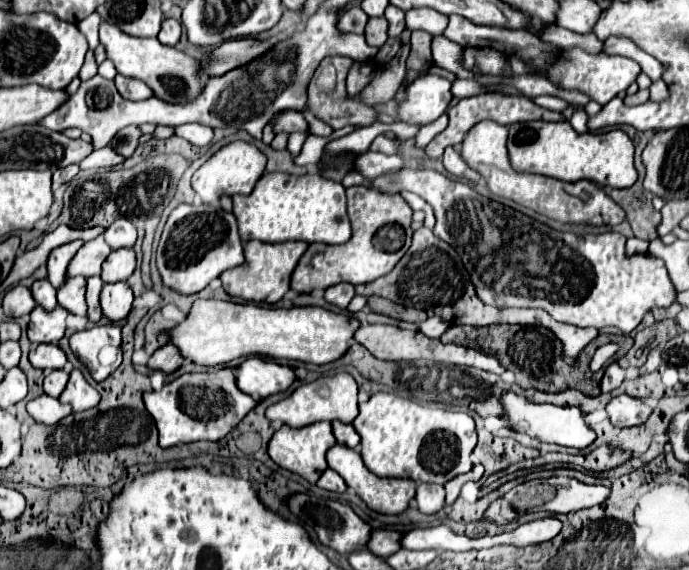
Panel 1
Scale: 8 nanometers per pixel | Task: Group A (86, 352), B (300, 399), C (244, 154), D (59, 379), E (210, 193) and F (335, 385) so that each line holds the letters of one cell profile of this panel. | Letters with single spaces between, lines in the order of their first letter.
A
B F
C E
D

